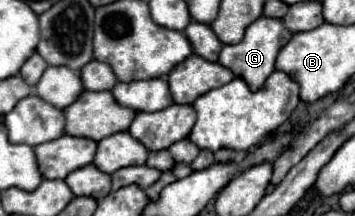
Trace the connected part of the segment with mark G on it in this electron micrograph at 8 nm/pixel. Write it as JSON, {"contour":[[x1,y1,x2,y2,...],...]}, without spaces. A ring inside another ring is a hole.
{"contour":[[261,16,257,18,247,30,245,30,245,36,239,44,233,44,233,46,223,46,221,54,219,54,219,64,229,68,235,76,243,78,249,86,249,90,259,90,265,82,265,78,275,70,275,58,277,58,277,52,281,50,281,46,285,46,285,42,289,42,293,34,283,26,281,20,277,18,267,18,267,16]]}

